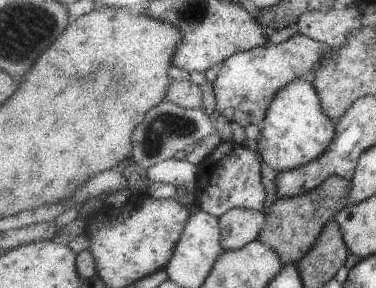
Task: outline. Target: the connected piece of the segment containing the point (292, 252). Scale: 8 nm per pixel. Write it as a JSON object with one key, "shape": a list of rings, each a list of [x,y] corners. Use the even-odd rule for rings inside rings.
{"shape":[[[331,176],[319,187],[298,196],[279,196],[267,209],[265,229],[258,240],[268,245],[280,258],[283,265],[300,262],[313,249],[325,226],[348,205],[351,181],[339,176]]]}

